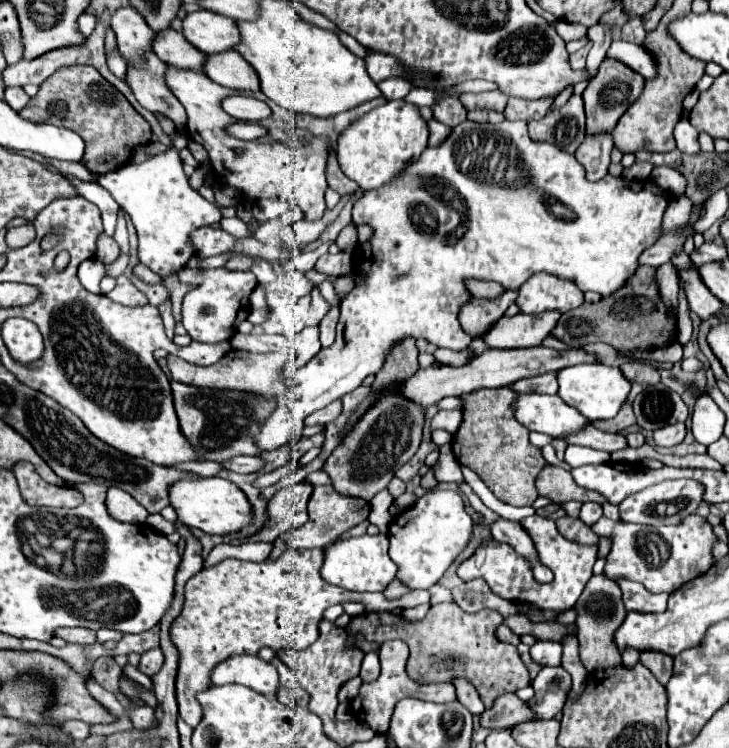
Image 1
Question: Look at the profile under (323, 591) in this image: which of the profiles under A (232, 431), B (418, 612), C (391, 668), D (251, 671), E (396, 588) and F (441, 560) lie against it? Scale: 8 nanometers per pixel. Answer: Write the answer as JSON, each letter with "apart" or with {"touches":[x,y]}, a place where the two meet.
{"A":"apart","B":{"touches":[415,606]},"C":"apart","D":{"touches":[224,660]},"E":{"touches":[394,599]},"F":{"touches":[419,589]}}

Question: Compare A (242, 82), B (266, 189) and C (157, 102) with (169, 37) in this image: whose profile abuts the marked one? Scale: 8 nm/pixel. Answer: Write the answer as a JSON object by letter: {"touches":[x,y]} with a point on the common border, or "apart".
{"A":{"touches":[205,63]},"B":{"touches":[184,69]},"C":{"touches":[160,58]}}

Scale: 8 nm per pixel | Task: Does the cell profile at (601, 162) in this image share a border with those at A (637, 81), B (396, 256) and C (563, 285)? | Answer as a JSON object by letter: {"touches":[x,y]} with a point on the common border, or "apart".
{"A":{"touches":[599,132]},"B":{"touches":[585,171]},"C":"apart"}

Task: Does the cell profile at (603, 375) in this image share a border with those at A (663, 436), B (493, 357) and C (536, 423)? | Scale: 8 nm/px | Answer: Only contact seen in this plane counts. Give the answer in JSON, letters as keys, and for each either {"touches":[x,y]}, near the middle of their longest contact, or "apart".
{"A":"apart","B":{"touches":[578,364]},"C":{"touches":[574,407]}}

